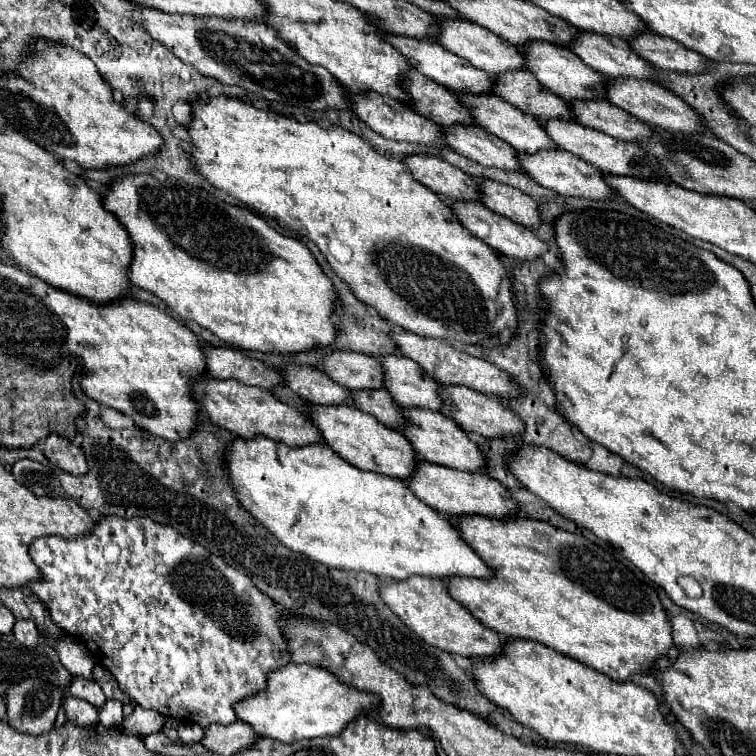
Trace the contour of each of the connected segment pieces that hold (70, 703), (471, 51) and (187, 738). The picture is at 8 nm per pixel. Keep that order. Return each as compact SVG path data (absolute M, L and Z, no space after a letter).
M67 696L63 700L63 710L65 710L65 716L67 716L69 722L79 724L83 728L95 726L99 722L97 708L91 706L89 702L85 702L85 700L75 700L73 696Z
M439 18L439 36L435 38L439 44L443 44L443 48L447 48L449 52L455 52L455 56L463 60L469 60L471 64L475 64L475 68L483 68L483 72L501 74L509 70L523 70L523 58L515 48L515 44L507 42L505 38L489 32L479 24L473 24L461 18Z
M181 724L177 728L177 732L179 732L181 742L185 742L185 744L193 744L203 738L203 728L199 724Z

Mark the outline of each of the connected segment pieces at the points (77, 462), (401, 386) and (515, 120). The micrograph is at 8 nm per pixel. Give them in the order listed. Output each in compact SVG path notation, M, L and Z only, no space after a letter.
M51 434L43 444L43 454L47 460L51 460L61 470L73 474L73 476L85 476L87 474L87 460L79 446L71 444L69 440L59 438L57 434Z
M401 354L381 356L383 388L391 392L391 398L405 408L419 406L429 410L441 410L437 390L441 384L431 380L413 360Z
M459 92L457 96L459 96L459 100L463 100L463 104L467 104L467 108L471 108L471 116L475 116L475 120L479 120L479 124L477 124L479 128L491 132L493 136L499 136L499 140L511 144L515 150L535 154L535 152L539 152L539 148L555 148L555 144L539 128L539 120L531 114L517 110L509 102L505 102L493 94L491 96L467 96L467 92Z

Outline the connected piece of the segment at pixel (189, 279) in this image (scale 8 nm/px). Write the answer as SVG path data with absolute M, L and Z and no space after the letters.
M133 174L133 176L117 176L111 182L111 190L107 190L107 194L103 196L103 208L107 208L107 212L111 212L127 230L131 244L133 244L133 260L129 264L127 276L129 282L137 288L143 288L147 292L151 292L153 296L157 296L159 300L163 300L167 304L167 308L177 314L181 320L187 322L197 322L199 326L211 330L215 336L219 336L225 344L235 346L235 348L245 348L245 350L261 350L261 352L281 352L281 354L289 354L289 352L303 352L303 350L311 350L315 346L329 346L335 340L335 324L329 320L331 312L333 312L333 300L335 300L335 292L331 286L331 280L321 272L321 268L317 266L315 258L311 256L311 252L307 250L307 246L295 238L283 236L279 234L275 228L271 228L259 214L253 214L249 208L239 208L239 206L231 206L219 198L215 198L201 188L193 188L189 184L175 184L175 182L159 182L157 178L149 176L149 174Z

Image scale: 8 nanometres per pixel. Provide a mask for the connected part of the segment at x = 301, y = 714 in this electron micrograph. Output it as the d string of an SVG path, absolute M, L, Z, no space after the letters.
M287 664L285 668L273 670L267 676L265 690L233 704L233 710L237 714L237 720L249 724L257 736L289 744L297 740L339 734L345 724L359 716L363 708L367 710L375 702L375 696L355 692L355 688L341 684L323 668L309 664Z

